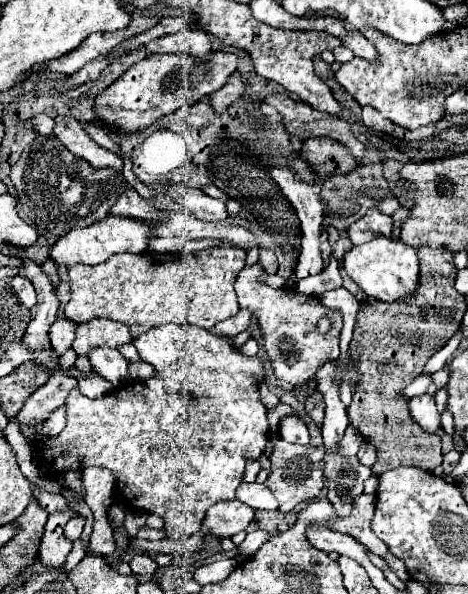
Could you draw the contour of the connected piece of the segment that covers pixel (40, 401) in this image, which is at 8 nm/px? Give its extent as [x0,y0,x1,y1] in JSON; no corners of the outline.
[18,373,78,425]

